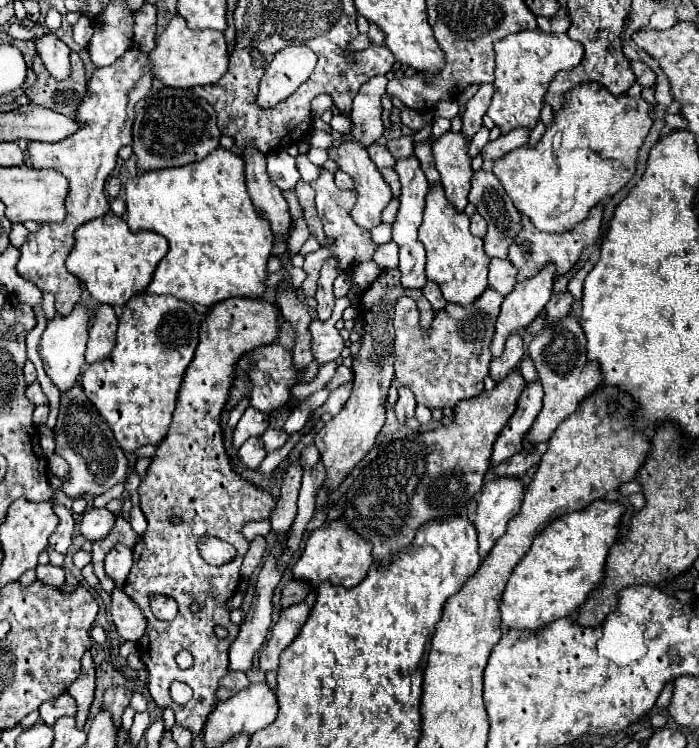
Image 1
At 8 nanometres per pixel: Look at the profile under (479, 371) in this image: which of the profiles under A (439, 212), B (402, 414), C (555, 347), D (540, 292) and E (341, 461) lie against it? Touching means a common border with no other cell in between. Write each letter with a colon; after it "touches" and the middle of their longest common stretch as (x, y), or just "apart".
A: touches (470, 303)
B: touches (410, 390)
C: apart
D: touches (494, 329)
E: touches (394, 333)

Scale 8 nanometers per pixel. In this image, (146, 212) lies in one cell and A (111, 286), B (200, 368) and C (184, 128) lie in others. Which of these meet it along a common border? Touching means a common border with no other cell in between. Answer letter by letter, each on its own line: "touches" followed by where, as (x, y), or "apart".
A: touches (155, 233)
B: touches (236, 296)
C: touches (180, 165)

